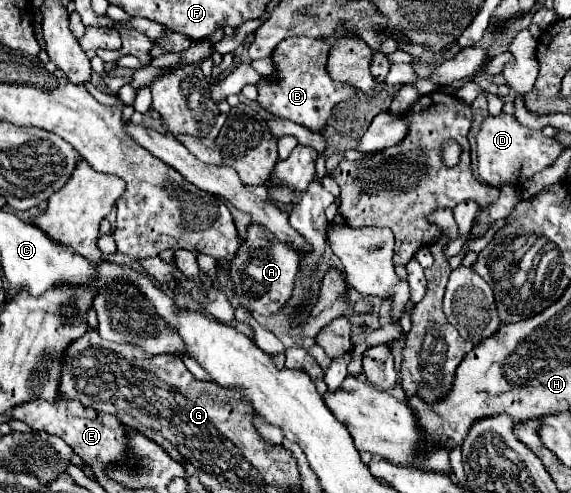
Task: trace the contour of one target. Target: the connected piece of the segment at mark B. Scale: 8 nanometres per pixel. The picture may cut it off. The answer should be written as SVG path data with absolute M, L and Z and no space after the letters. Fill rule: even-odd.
M343 24L333 32L333 36L329 38L289 38L283 40L271 54L273 60L273 74L275 78L267 78L263 76L261 82L257 82L257 102L261 104L261 108L265 108L267 112L287 118L291 122L303 124L313 132L323 134L327 128L327 120L331 118L331 110L349 98L357 98L357 88L345 82L337 82L329 76L327 72L327 58L331 48L335 46L337 40L347 38L347 36L355 36L355 32L347 30Z

